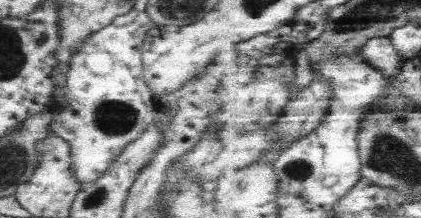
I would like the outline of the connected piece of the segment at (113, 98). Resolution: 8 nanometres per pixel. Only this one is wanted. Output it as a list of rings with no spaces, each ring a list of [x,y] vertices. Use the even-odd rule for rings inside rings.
[[[117,18],[101,30],[90,34],[83,46],[77,48],[71,56],[69,69],[65,73],[66,96],[60,110],[51,121],[52,132],[66,140],[71,147],[71,164],[77,183],[80,186],[91,183],[101,177],[121,151],[143,134],[143,131],[155,120],[157,107],[152,92],[143,82],[141,48],[146,34],[156,24],[150,18]]]

